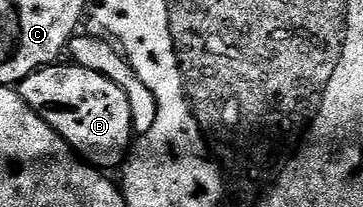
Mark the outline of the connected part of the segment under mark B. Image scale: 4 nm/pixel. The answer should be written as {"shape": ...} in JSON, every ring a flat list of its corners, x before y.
{"shape":[[74,63,63,64,47,65,43,69,38,69,33,75,29,75,24,81,19,82,17,86,19,94,38,117,45,119,45,123,49,123,49,127,56,129,72,150,86,158,92,166,103,171,108,171,107,169,113,168,114,165,122,166,133,145,131,127,133,110,131,110,130,101,132,98,125,91,121,91,117,83,113,83,97,71,89,71]]}

